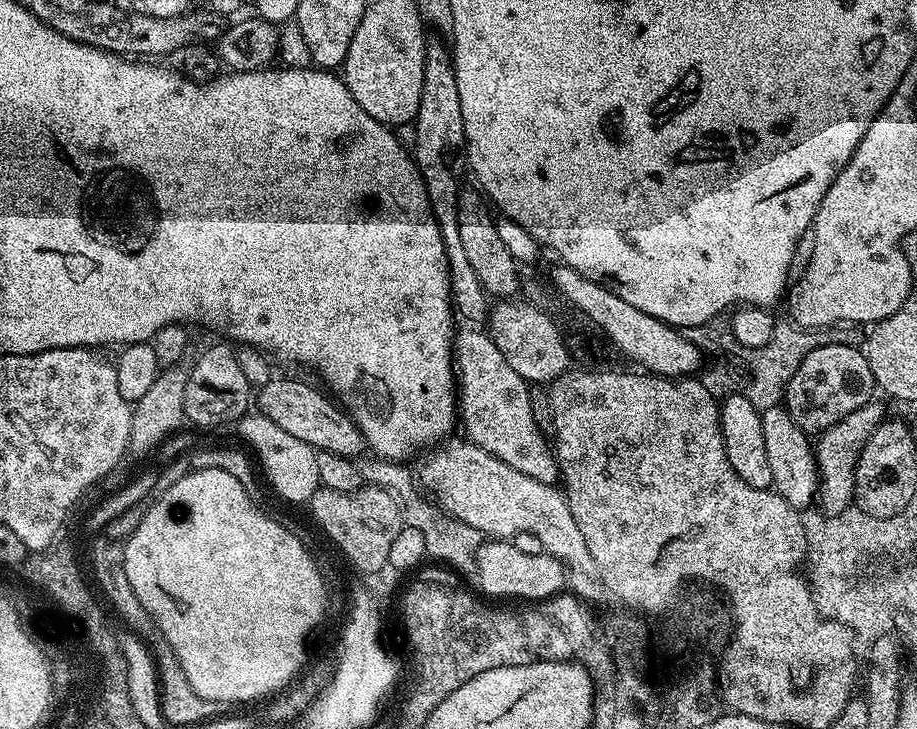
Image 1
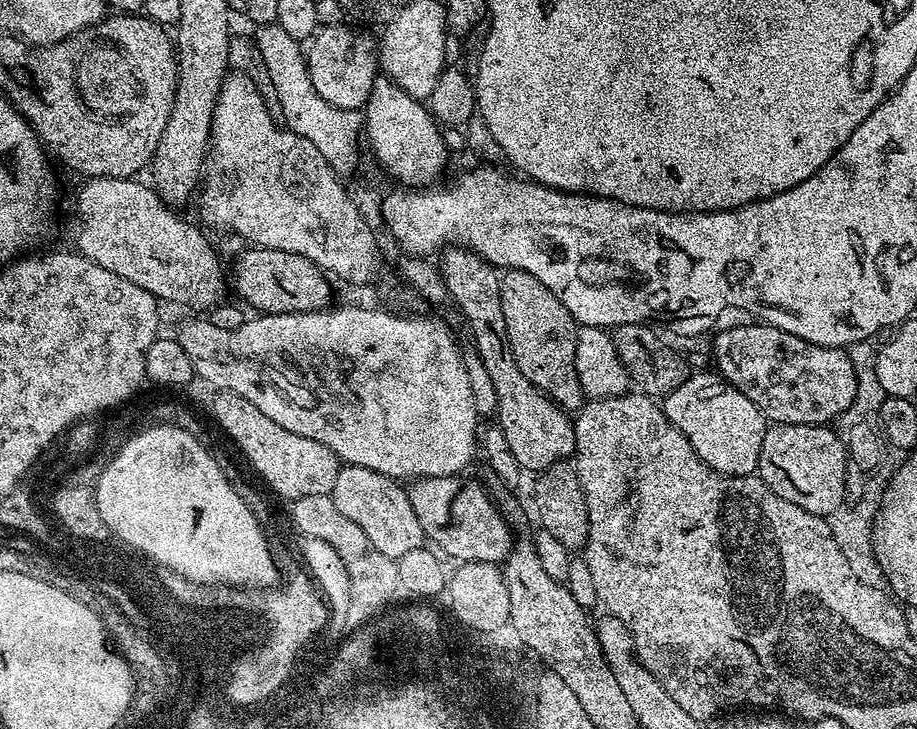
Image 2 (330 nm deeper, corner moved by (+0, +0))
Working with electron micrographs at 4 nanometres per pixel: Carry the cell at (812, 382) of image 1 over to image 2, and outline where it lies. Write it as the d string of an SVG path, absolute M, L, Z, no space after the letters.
M748 323L752 324L736 324L733 328L722 329L712 344L712 356L716 359L715 371L742 394L746 394L746 398L750 398L750 402L762 410L765 420L772 424L827 425L856 401L856 371L845 349L811 344L786 330L778 330L773 324Z

